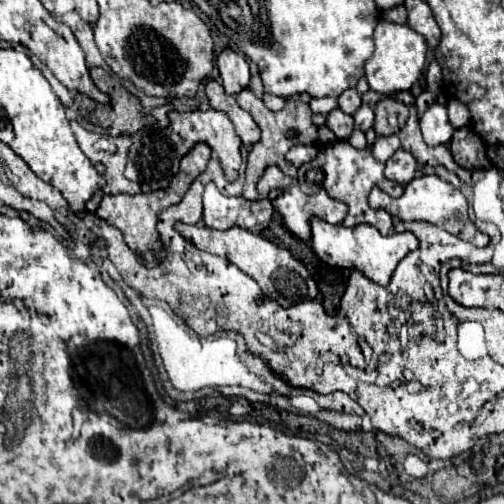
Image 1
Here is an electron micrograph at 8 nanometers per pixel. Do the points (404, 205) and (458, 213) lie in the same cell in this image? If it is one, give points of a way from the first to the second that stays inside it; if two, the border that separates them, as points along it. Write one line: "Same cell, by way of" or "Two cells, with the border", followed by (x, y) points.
Same cell, by way of (433, 199)

